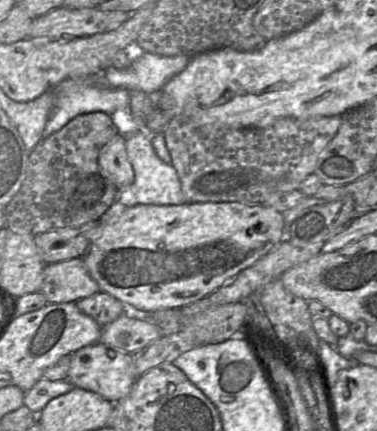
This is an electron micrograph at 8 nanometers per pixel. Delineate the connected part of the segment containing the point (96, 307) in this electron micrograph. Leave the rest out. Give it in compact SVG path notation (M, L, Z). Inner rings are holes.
M99 291L75 303L82 313L92 317L100 326L114 321L124 313L124 303L106 292Z

